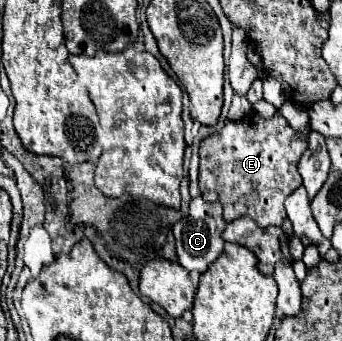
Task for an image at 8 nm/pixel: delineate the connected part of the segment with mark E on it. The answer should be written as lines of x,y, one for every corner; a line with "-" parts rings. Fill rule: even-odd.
248,112
238,122
226,122
218,134
210,134
200,142
200,192
206,202
220,202
224,208
224,220
232,222
240,216
248,216
258,222
260,228
280,226
286,218
284,200
302,186
302,178
296,170
300,156
306,150
306,138
290,128
282,114
262,118
256,112

